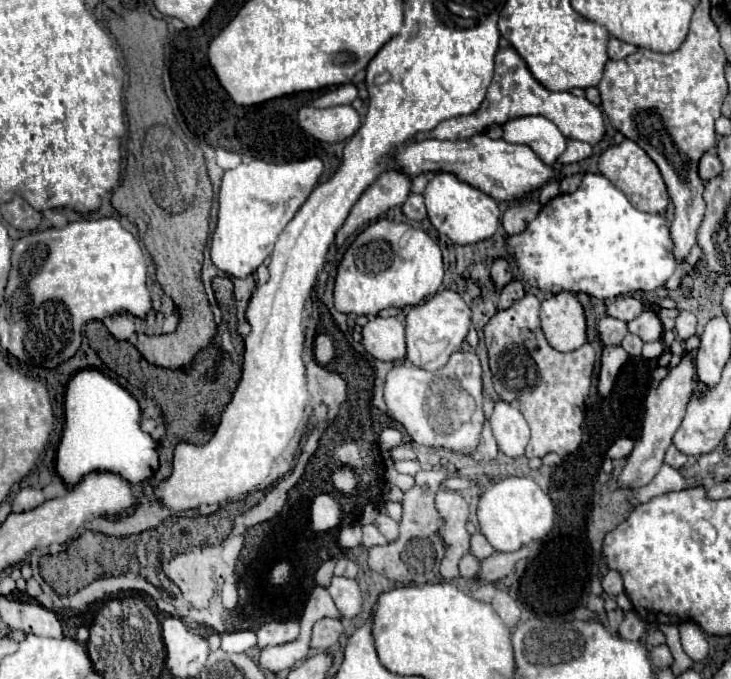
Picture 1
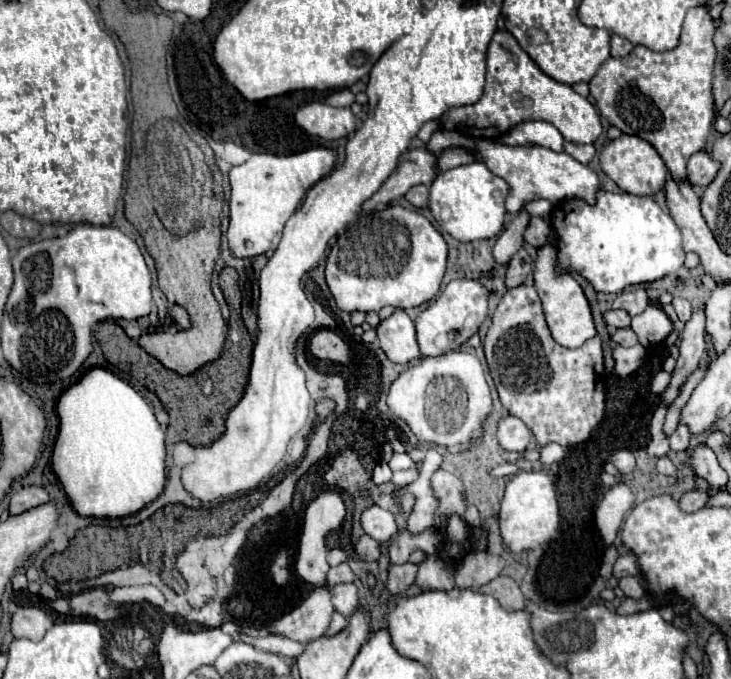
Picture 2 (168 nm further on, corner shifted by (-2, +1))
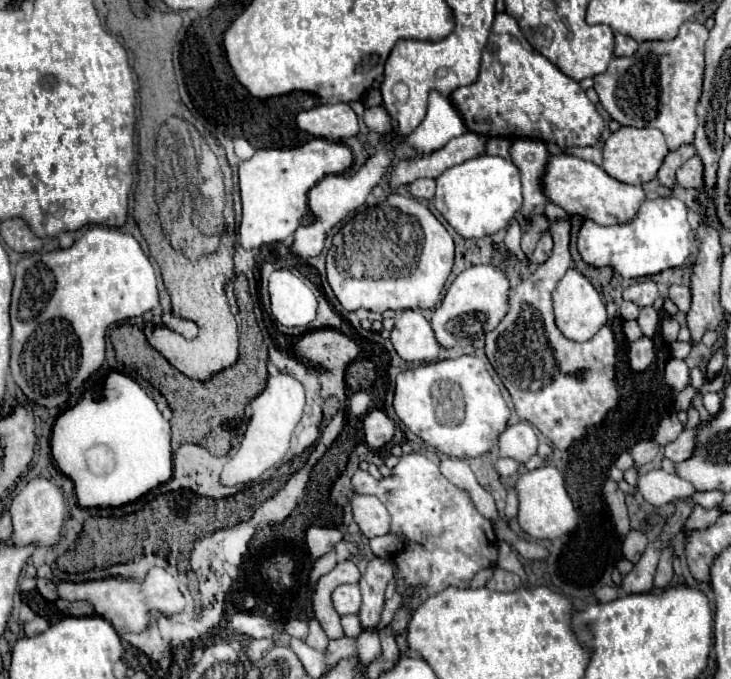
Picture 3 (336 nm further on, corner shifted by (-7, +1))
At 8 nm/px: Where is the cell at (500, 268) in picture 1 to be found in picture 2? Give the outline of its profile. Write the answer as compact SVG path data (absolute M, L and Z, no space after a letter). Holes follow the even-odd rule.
M522 211L510 225L508 229L498 237L496 245L494 245L494 259L500 265L508 265L510 259L514 257L514 253L518 253L518 249L524 243L524 229L530 221L530 215L526 211Z

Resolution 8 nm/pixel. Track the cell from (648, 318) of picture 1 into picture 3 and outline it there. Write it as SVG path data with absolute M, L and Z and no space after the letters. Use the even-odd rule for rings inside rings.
M643 307L643 309L641 309L641 315L639 315L639 319L637 319L637 323L639 323L643 335L653 337L653 335L657 333L657 329L659 329L661 317L659 317L659 313L657 313L653 307Z

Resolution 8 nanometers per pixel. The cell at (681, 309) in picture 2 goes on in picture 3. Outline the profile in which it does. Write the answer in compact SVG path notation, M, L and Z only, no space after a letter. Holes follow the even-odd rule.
M671 285L669 287L669 299L681 309L681 311L689 311L689 305L691 305L691 293L689 293L689 287L685 285Z

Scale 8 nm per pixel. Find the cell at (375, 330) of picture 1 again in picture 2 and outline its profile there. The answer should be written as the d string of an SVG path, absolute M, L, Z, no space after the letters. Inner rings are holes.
M396 309L388 319L380 321L376 335L382 351L392 363L408 363L420 357L414 321L402 309Z

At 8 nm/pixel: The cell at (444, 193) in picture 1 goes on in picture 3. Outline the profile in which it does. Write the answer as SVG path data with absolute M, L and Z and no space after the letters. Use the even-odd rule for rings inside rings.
M479 155L455 167L449 167L437 177L435 209L449 221L449 225L465 239L479 239L493 235L509 225L521 209L521 171L515 163L497 155Z

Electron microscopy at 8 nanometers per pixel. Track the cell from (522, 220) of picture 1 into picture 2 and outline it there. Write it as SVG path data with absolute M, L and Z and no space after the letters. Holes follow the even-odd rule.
M532 217L530 219L530 225L524 233L524 239L526 243L530 243L532 247L540 249L544 243L546 243L546 237L548 237L548 223L542 219L542 217Z

